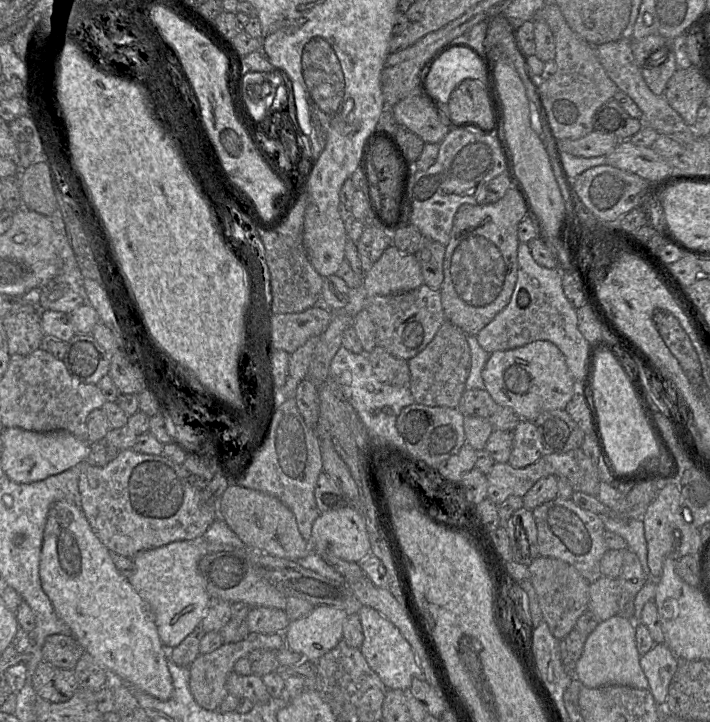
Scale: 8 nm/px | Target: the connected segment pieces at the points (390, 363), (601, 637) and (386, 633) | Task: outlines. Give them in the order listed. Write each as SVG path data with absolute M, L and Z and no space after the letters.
M378 345L367 353L367 356L379 381L389 385L409 387L410 371L406 360L394 357Z
M615 615L599 622L597 627L586 637L573 676L588 688L620 685L649 689L648 680L640 666L640 657L636 647L635 621Z
M359 606L357 613L364 633L364 642L360 648L362 654L388 690L408 691L413 678L423 679L417 657L399 629L380 612L369 606Z

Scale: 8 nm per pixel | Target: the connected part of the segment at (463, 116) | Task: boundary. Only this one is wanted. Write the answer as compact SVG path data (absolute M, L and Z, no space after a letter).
M463 80L451 93L446 108L455 122L473 121L483 128L494 122L487 84L477 80Z

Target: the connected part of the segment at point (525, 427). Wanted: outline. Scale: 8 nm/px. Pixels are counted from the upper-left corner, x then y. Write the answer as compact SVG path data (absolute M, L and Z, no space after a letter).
M521 419L513 431L513 448L507 463L513 468L524 468L544 454L542 438L534 421Z

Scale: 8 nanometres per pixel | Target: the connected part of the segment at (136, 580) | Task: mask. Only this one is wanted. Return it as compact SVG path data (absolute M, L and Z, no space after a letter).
M174 541L165 546L136 554L128 581L149 607L159 638L166 649L178 646L201 621L211 603L206 582L198 564L203 555L200 543Z

